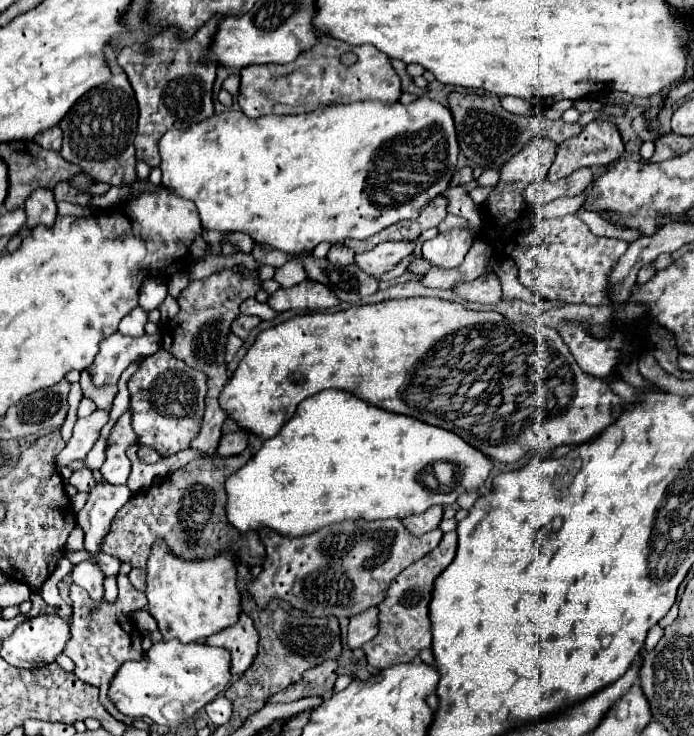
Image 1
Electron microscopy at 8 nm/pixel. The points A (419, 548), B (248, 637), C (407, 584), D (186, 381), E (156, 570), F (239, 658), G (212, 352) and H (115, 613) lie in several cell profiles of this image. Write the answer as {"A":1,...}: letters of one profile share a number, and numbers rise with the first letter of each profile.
{"A":1,"B":2,"C":3,"D":4,"E":5,"F":2,"G":6,"H":7}

